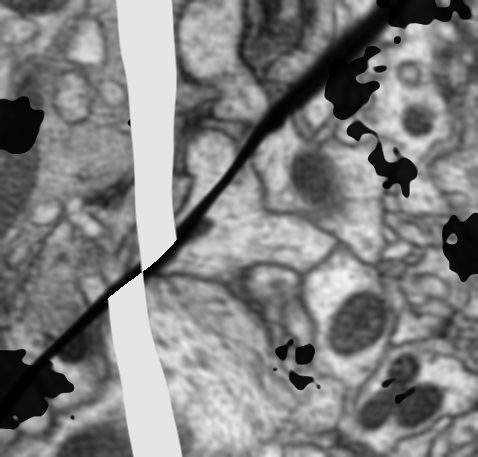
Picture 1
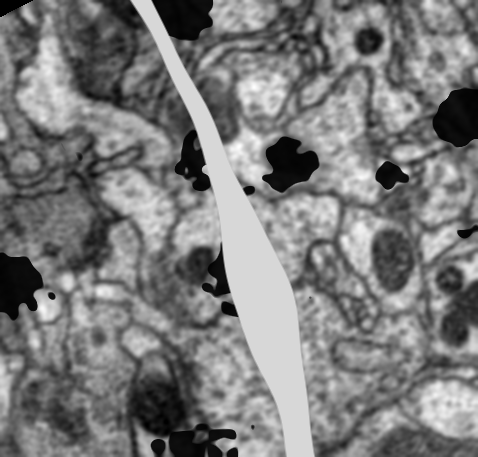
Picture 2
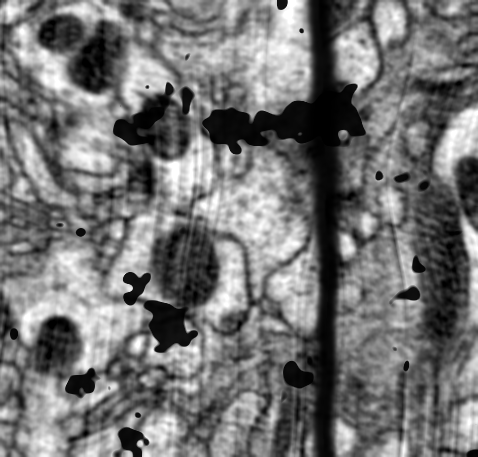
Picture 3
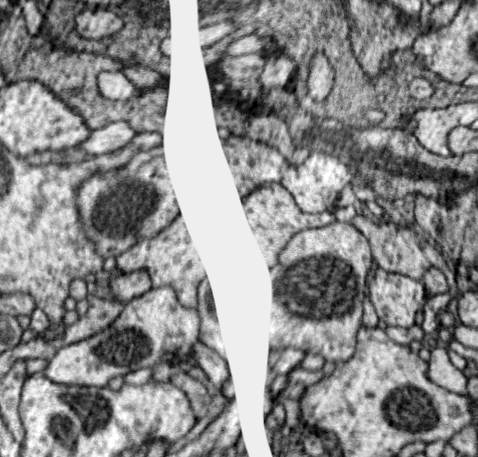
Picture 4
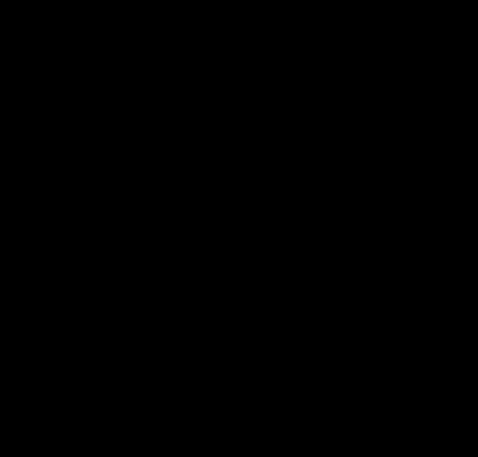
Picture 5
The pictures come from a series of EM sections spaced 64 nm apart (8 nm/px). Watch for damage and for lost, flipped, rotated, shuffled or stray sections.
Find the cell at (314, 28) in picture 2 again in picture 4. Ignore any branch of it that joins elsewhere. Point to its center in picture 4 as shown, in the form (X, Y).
(441, 371)

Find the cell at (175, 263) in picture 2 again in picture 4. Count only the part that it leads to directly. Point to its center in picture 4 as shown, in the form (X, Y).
(181, 252)

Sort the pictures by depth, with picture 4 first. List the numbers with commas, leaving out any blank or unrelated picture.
4, 3, 1, 2

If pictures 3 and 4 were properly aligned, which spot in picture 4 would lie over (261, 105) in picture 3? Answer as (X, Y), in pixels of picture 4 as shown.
(92, 263)

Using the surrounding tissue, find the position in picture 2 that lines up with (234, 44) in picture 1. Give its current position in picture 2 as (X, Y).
(75, 88)

